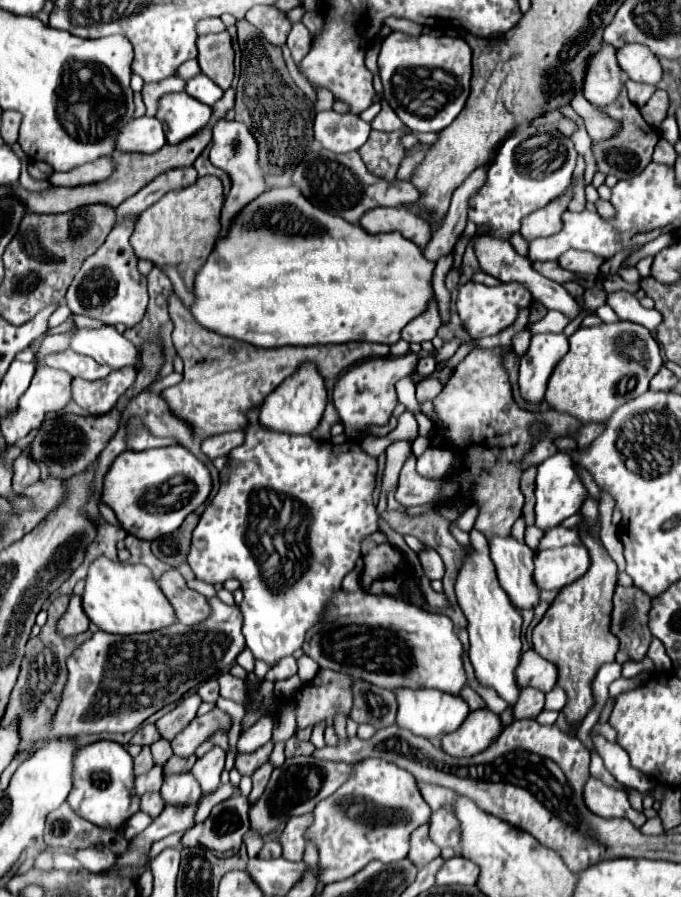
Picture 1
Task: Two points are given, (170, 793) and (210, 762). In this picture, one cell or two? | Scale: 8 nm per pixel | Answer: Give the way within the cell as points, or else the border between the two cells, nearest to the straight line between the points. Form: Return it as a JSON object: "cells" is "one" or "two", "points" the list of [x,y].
{"cells":"two","points":[[191,770],[193,772],[194,778],[197,778],[197,781],[199,781],[199,783],[201,784],[201,789],[203,793]]}

